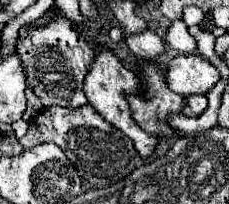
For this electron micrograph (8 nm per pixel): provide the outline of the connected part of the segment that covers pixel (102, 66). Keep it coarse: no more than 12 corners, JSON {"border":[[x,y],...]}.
{"border":[[101,48],[85,94],[111,126],[131,138],[143,160],[159,138],[133,120],[127,96],[135,74]]}

